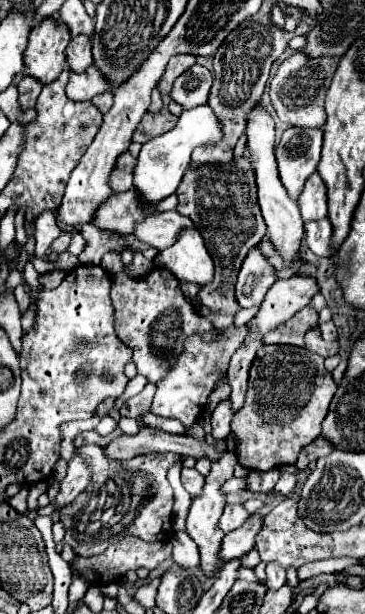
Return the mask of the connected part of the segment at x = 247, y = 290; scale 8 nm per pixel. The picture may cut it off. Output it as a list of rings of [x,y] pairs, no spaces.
[[[250,249],[246,255],[242,269],[238,273],[236,281],[236,299],[240,307],[252,307],[260,305],[266,291],[274,285],[276,271],[274,267],[258,253],[258,249]]]

